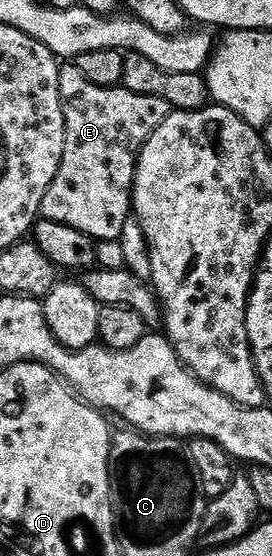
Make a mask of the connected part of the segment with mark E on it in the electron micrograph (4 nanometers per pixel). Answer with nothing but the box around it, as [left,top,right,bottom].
[42,62,173,242]

